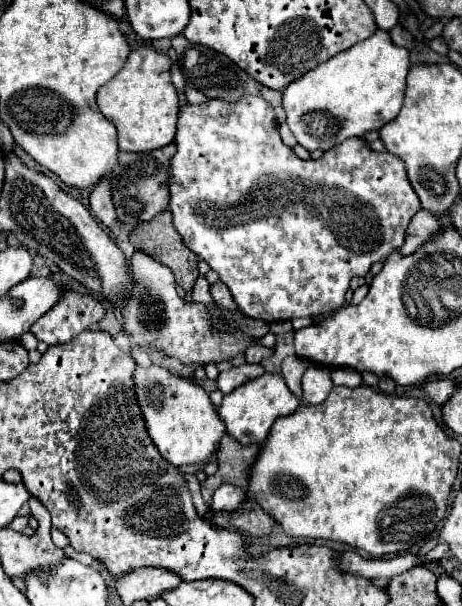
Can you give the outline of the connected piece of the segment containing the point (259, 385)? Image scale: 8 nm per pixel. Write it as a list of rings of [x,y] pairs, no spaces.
[[[262,374],[246,382],[244,386],[232,390],[230,394],[226,394],[222,400],[222,406],[218,408],[218,416],[224,420],[226,432],[234,436],[238,442],[244,442],[244,446],[248,446],[248,444],[262,444],[274,420],[278,416],[294,414],[296,408],[298,408],[298,400],[288,390],[282,374]]]

